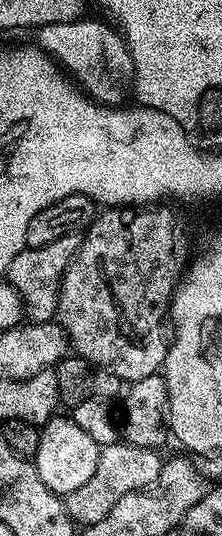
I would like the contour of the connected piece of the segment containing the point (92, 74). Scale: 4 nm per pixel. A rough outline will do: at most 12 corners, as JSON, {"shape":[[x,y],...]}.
{"shape":[[83,16],[36,42],[94,101],[121,106],[134,61],[121,33]]}

